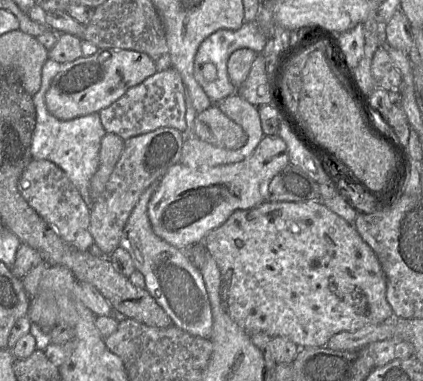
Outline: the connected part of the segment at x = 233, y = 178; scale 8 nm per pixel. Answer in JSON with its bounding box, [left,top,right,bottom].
[148,135,289,250]

